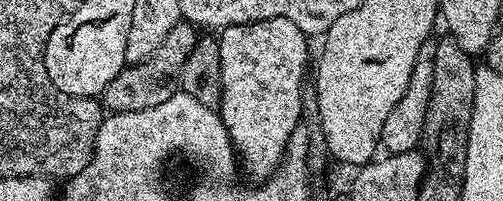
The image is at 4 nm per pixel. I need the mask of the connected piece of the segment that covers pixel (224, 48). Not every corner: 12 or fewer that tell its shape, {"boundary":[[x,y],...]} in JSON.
{"boundary":[[222,28],[218,118],[241,171],[279,168],[303,117],[308,36]]}

